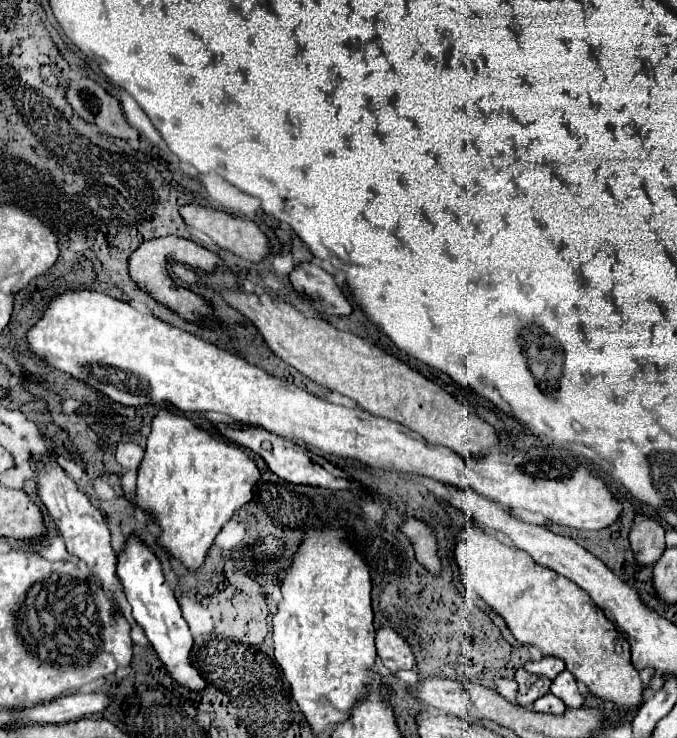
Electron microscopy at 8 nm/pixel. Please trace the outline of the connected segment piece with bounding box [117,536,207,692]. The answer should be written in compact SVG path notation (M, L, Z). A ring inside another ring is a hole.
M131 536L127 540L127 546L119 556L117 576L121 580L125 598L133 608L133 618L145 630L145 636L151 642L153 650L157 652L169 678L175 680L175 684L185 690L203 692L207 688L207 682L199 674L199 670L191 664L193 638L191 638L189 626L181 616L181 608L173 596L173 590L169 588L169 584L163 578L159 560L155 558L155 554L147 546L143 546L139 540L135 540L135 536Z

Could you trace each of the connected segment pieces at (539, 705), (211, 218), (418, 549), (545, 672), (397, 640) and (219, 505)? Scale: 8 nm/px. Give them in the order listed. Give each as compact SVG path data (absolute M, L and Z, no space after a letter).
M551 692L545 694L545 696L541 696L541 698L533 704L533 708L535 708L537 712L541 712L541 714L563 714L563 712L565 712L565 704L563 704L557 696L553 696Z
M195 204L183 206L181 216L191 228L205 232L217 246L221 246L221 248L225 248L225 250L229 250L229 252L233 252L233 254L249 260L249 262L259 262L269 254L269 242L267 242L265 234L251 220L241 220L237 216L217 212L217 210L209 210L209 208L201 208L201 206L195 206Z
M405 518L399 526L401 534L405 534L415 550L415 560L433 576L441 576L441 558L439 558L439 546L437 538L429 524L417 520L417 518Z
M545 656L545 658L539 660L539 662L527 662L523 668L525 668L527 672L531 672L531 674L547 676L547 678L553 680L561 670L565 670L565 664L563 664L561 660L557 660L557 658Z
M379 628L375 636L377 644L377 656L389 668L391 674L397 674L399 670L413 670L415 656L405 642L401 634L397 634L393 628Z
M161 410L151 422L145 456L137 472L137 494L133 506L149 514L153 524L159 528L157 544L167 554L177 558L189 572L195 572L203 566L207 550L211 548L219 530L233 518L235 510L243 508L251 500L253 484L259 480L259 476L261 474L255 462L243 452L243 448L227 444L227 440L211 438L185 416Z

